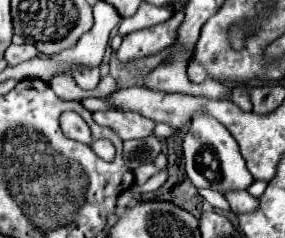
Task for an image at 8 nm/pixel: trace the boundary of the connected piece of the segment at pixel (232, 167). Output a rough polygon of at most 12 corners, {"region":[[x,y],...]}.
{"region":[[195,114],[183,140],[195,188],[247,190],[237,140],[223,124]]}

